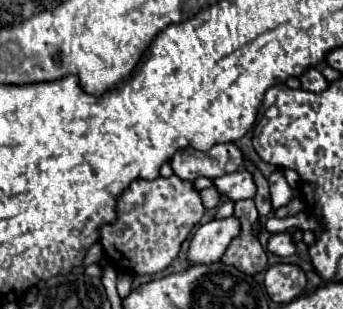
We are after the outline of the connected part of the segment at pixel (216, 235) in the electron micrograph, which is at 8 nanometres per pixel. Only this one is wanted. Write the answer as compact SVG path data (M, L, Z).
M235 216L213 218L197 228L189 246L191 264L197 262L217 262L225 254L233 238L241 234L241 222Z

